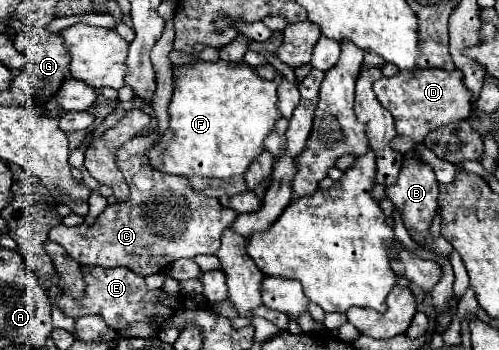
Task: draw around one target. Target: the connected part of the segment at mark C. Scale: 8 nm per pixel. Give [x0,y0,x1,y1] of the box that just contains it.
[49,136,237,276]

